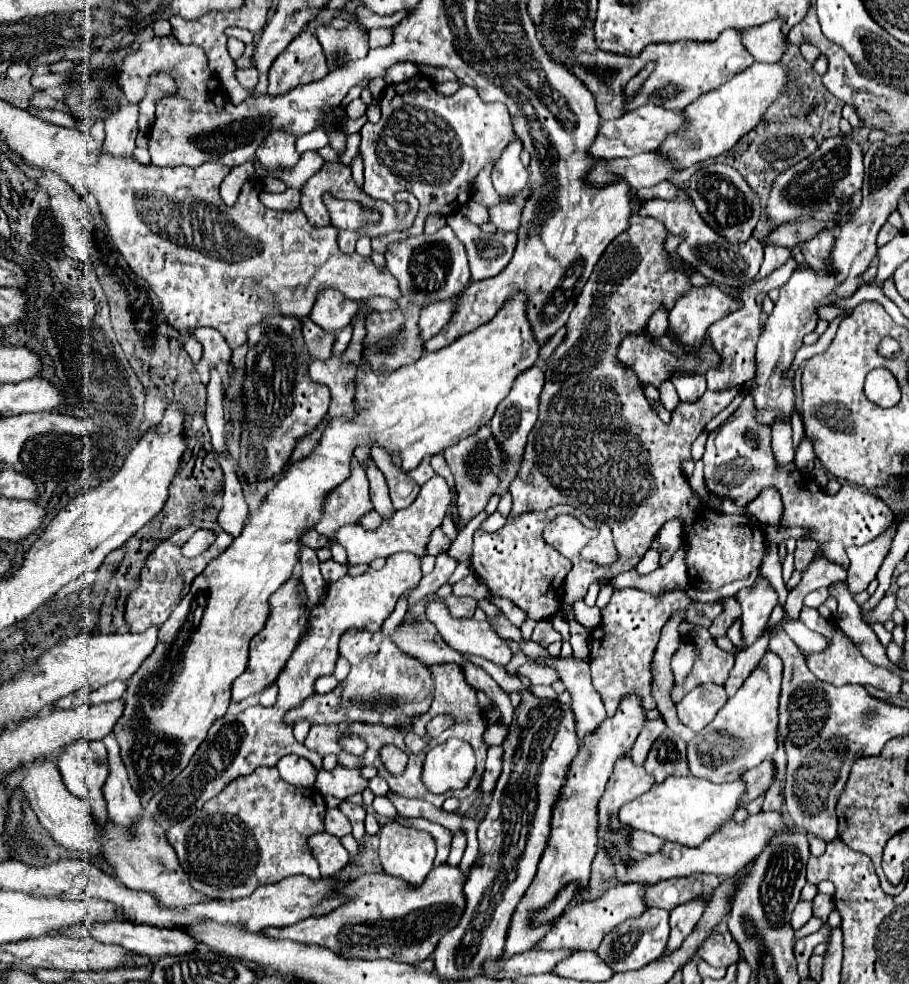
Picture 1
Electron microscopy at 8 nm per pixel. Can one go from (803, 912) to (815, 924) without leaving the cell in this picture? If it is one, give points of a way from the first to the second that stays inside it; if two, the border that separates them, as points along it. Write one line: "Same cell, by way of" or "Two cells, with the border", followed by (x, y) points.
Two cells, with the border (795, 930), (802, 929), (802, 927), (806, 925), (806, 923), (810, 920), (810, 918), (813, 915)

